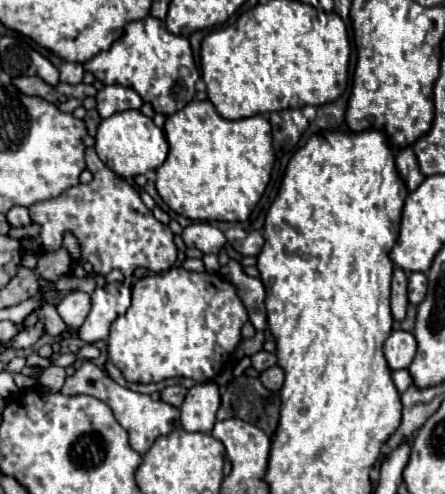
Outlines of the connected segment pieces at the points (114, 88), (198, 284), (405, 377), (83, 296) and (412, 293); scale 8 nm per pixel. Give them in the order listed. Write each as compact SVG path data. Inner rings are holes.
M120 84L104 86L96 94L96 102L98 102L98 112L102 118L108 118L116 112L124 112L130 108L140 108L144 104L144 100L138 96L138 92L134 92L132 88L120 86Z
M174 266L166 272L148 274L132 286L132 306L128 312L114 320L108 336L108 358L120 368L128 382L162 382L168 378L192 378L196 382L208 382L220 374L238 342L240 330L248 322L246 308L236 294L236 288L220 274L188 272L182 266Z
M398 370L398 372L392 372L392 380L398 388L398 392L402 394L410 384L412 384L412 378L410 378L410 372L408 370Z
M72 292L58 304L58 314L70 328L80 328L88 312L90 312L90 294L86 292Z
M422 272L410 274L408 276L408 300L410 300L410 304L418 306L426 296L426 288L428 288L428 280Z

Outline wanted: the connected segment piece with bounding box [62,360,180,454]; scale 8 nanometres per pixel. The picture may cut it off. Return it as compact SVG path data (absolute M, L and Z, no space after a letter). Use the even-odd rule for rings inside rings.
M86 360L82 362L82 366L66 378L64 382L64 388L62 388L62 394L66 396L78 396L78 394L90 394L102 402L106 402L116 420L120 422L120 426L124 430L128 430L128 436L130 436L130 446L140 452L140 454L146 454L148 448L152 446L152 442L162 436L162 434L168 434L172 432L178 424L180 424L180 410L162 402L162 400L154 400L152 396L148 394L140 394L140 392L132 392L120 384L116 384L104 370L100 370L94 362Z

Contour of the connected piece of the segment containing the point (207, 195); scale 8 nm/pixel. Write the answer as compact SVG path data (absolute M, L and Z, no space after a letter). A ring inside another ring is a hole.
M192 100L182 110L166 118L164 132L170 144L170 152L166 162L156 170L156 190L162 200L174 212L190 220L244 222L250 216L252 208L258 204L260 196L264 194L274 166L270 122L260 114L240 120L224 120L210 100Z

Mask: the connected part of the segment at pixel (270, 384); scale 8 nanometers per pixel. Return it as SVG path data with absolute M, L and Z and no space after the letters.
M280 366L268 368L266 372L260 374L260 380L262 380L262 384L264 384L266 388L278 392L278 390L282 388L282 384L284 384L284 370L282 370Z

